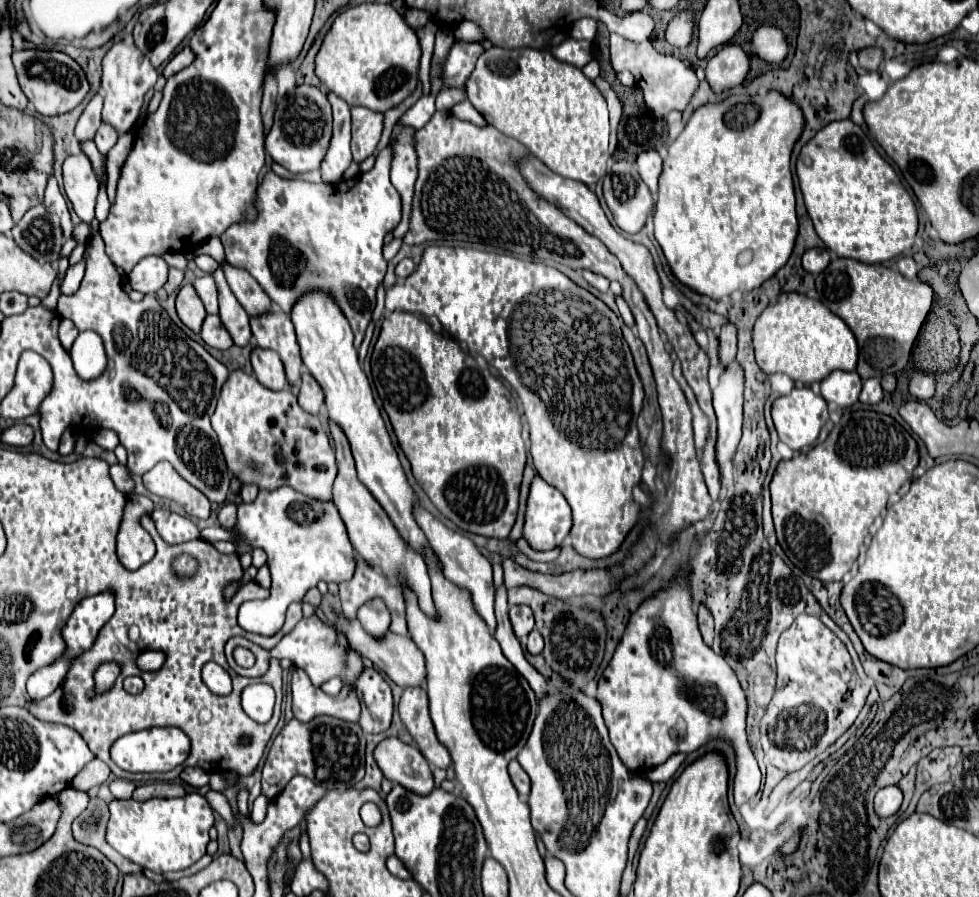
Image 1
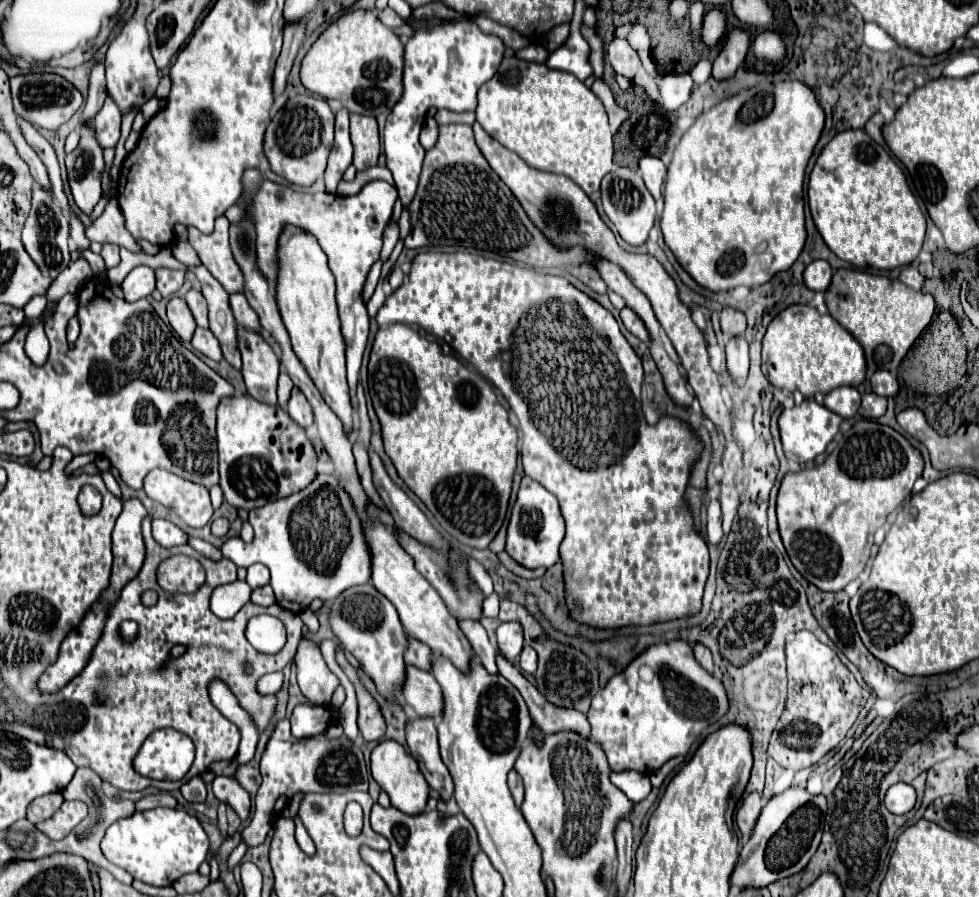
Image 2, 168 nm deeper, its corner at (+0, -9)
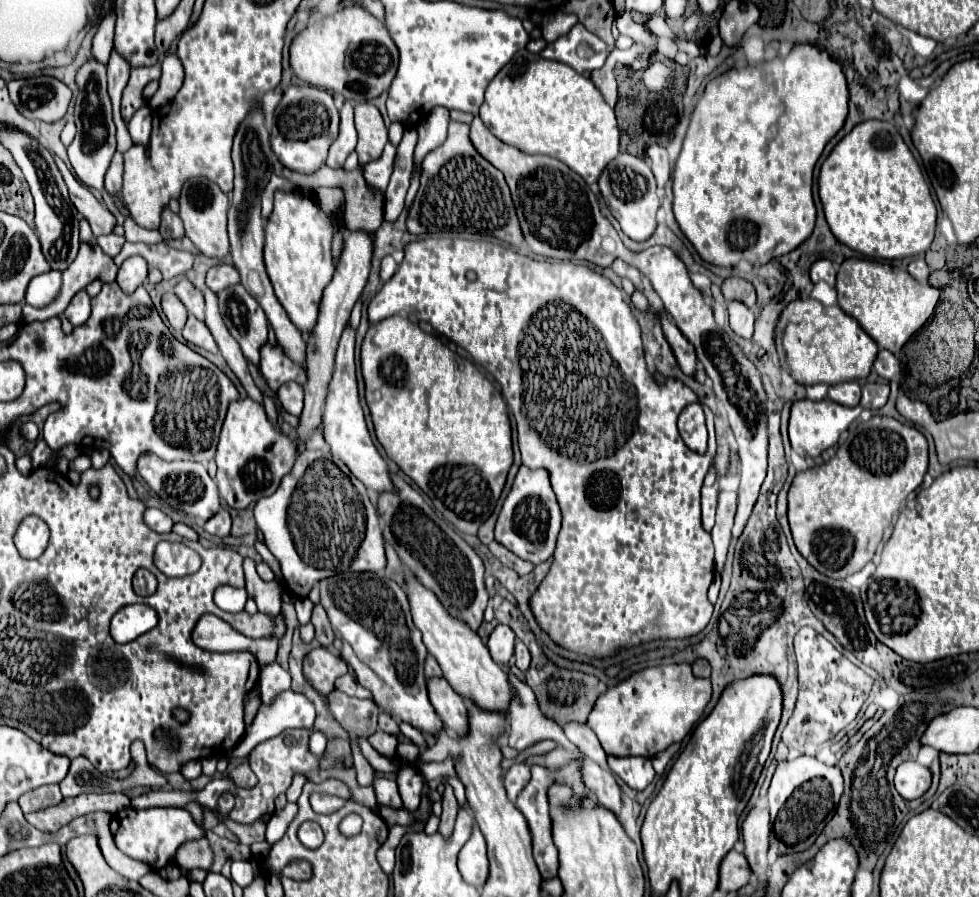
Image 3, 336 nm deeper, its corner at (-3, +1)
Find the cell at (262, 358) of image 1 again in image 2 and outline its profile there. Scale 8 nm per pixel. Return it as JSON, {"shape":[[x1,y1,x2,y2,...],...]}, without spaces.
{"shape":[[238,328,238,346,242,352,242,376,248,394,264,404,276,404,276,382,280,372,280,358,266,338]]}

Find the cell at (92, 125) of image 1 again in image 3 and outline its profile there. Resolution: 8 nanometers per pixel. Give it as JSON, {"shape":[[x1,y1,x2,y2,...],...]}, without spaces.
{"shape":[[115,8,109,14,105,14,93,38,93,56,103,64,107,64,109,60,109,54,113,48,113,36,115,36]]}

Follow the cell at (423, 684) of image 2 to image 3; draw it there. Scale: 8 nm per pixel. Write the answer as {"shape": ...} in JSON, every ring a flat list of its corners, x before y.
{"shape":[[445,678,427,680,429,700,435,712,441,716,447,730,457,736,465,736,469,732,469,706,463,696,459,696]]}

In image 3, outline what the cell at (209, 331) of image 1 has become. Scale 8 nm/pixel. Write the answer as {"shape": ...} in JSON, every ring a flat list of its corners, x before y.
{"shape":[[193,316,187,318,187,324,185,324,181,336,183,336,189,344,195,344,195,346,199,346,199,348,205,348,205,350,211,352,211,354,217,354,217,352,219,352,215,340,213,340,213,336,211,336,211,332,207,332,207,326,205,326,203,322,195,320]]}

